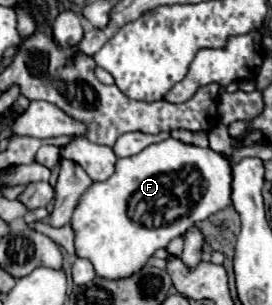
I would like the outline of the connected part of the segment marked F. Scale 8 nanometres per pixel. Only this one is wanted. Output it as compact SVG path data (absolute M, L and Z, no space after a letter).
M169 138L147 146L135 156L119 158L111 178L101 184L93 182L81 194L71 216L71 228L75 232L75 254L79 258L87 258L101 278L131 278L149 262L155 250L167 248L173 238L183 236L193 224L209 218L211 214L227 206L231 206L231 166L225 156L211 148L189 146L175 138Z

